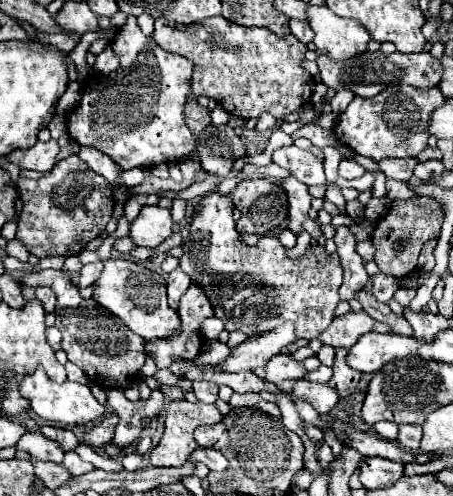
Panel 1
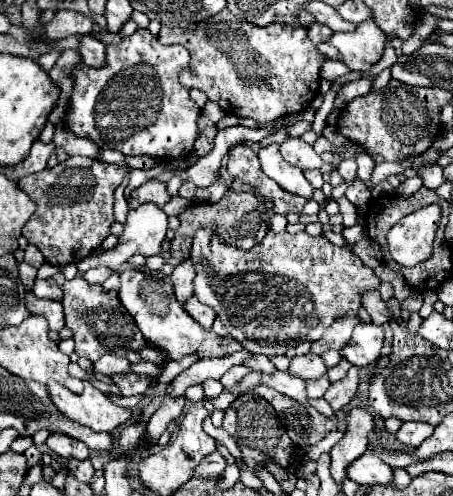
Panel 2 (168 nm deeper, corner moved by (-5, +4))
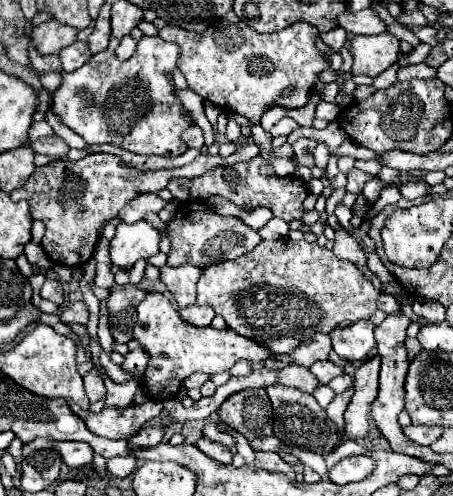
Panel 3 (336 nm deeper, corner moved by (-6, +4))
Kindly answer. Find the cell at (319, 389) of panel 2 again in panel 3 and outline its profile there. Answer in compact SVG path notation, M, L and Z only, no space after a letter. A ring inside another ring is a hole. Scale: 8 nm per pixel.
M290 363L284 369L280 369L280 385L288 385L304 393L312 393L318 387L318 379L310 373L310 369Z

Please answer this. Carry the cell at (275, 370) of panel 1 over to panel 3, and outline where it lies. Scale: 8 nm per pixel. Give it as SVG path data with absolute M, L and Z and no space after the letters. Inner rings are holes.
M316 361L312 367L310 367L310 371L316 375L316 379L320 381L320 383L330 383L334 377L338 377L338 375L342 375L344 373L344 369L342 367L338 367L338 365L334 365L332 361Z

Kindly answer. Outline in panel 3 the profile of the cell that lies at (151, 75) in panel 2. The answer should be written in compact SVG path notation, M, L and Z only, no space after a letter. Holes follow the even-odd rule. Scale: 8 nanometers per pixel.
M144 35L138 41L136 53L126 61L120 61L110 51L102 51L90 57L80 69L62 73L62 85L52 97L52 111L66 127L76 131L86 145L110 143L138 155L182 155L188 145L180 135L190 123L182 117L184 107L176 95L174 83L170 81L178 57L178 45L168 43L158 35ZM80 89L94 93L94 103L80 99Z

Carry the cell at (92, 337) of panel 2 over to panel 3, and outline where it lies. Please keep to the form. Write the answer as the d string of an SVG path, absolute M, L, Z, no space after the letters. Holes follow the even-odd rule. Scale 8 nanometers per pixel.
M134 285L114 287L108 297L110 311L110 333L114 341L128 343L132 339L132 327L136 321L136 305L148 295L148 289L140 289Z

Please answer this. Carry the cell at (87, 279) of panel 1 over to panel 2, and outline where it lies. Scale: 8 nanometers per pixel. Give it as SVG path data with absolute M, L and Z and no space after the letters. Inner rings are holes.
M155 203L139 205L137 209L129 211L127 221L125 221L125 231L119 237L119 245L109 249L109 251L105 251L99 257L83 259L81 263L77 263L77 267L79 267L79 271L87 271L89 267L101 267L103 265L103 267L109 267L109 269L117 271L119 265L129 261L135 253L141 253L141 255L147 255L147 257L155 255L155 253L161 253L161 243L165 239L165 231L167 231L167 215L165 215L165 211L159 205L155 205Z

